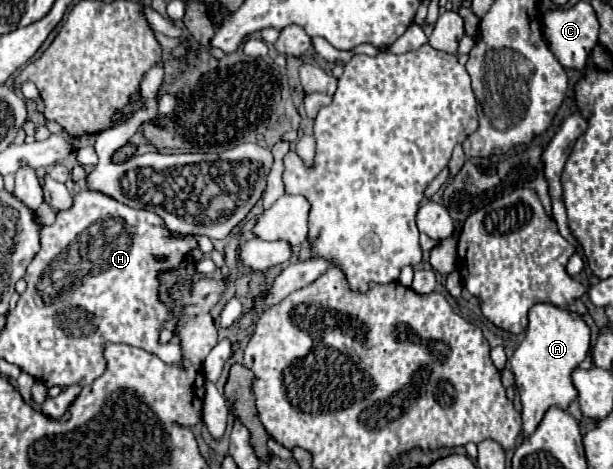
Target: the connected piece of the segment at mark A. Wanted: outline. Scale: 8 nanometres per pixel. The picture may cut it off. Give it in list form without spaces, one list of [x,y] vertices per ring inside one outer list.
[[[548,301],[530,307],[526,337],[510,359],[522,405],[522,429],[526,437],[538,427],[548,407],[568,409],[572,399],[578,397],[578,391],[572,383],[572,371],[586,359],[588,351],[590,327],[582,315]]]

